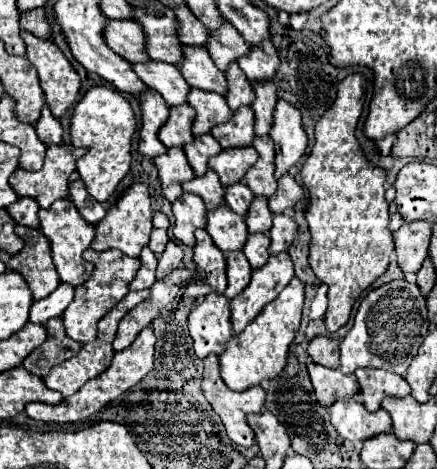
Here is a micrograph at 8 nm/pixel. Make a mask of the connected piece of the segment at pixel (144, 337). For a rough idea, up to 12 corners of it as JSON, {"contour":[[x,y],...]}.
{"contour":[[147,326],[111,366],[57,406],[31,402],[41,422],[77,422],[99,412],[153,368]]}

